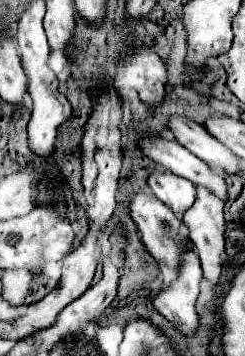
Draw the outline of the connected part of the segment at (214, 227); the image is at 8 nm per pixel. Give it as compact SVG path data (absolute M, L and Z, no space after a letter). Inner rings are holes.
M197 186L197 200L187 214L183 214L183 220L201 258L203 276L213 288L217 288L225 252L223 202L219 202L219 198L207 192L203 186Z

